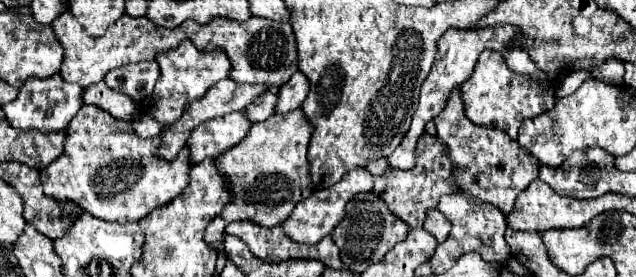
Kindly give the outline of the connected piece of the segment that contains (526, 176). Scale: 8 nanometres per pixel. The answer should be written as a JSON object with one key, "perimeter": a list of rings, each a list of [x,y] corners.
{"perimeter":[[[456,87],[450,93],[444,111],[436,115],[434,123],[438,137],[446,143],[452,163],[456,167],[454,179],[460,185],[460,191],[492,203],[504,215],[508,215],[514,207],[518,193],[522,193],[530,185],[530,181],[538,177],[538,161],[526,149],[522,149],[514,139],[510,139],[504,131],[474,125],[464,113],[460,87]]]}

